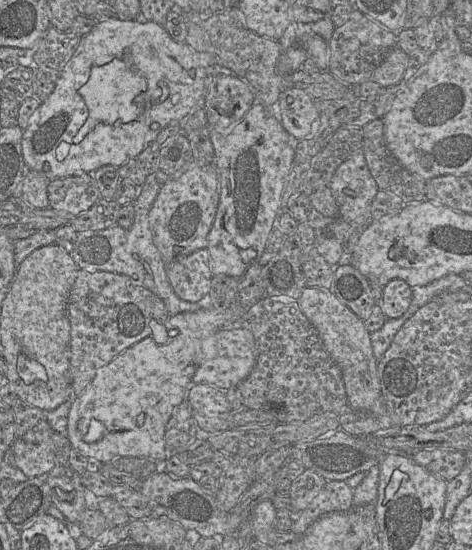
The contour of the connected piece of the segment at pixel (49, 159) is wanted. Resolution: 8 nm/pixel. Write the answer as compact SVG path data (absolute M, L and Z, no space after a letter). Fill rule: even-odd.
M138 17L135 20L120 20L110 18L97 23L93 30L84 36L77 51L59 74L52 94L41 103L32 114L28 126L23 130L22 156L25 166L29 169L42 172L49 181L56 178L66 178L74 175L93 174L102 166L111 165L119 168L131 159L137 159L142 150L154 142L159 132L171 123L183 121L194 109L203 107L203 97L206 92L206 79L211 74L215 58L204 52L198 52L186 43L177 43L168 34L166 29L150 21Z

